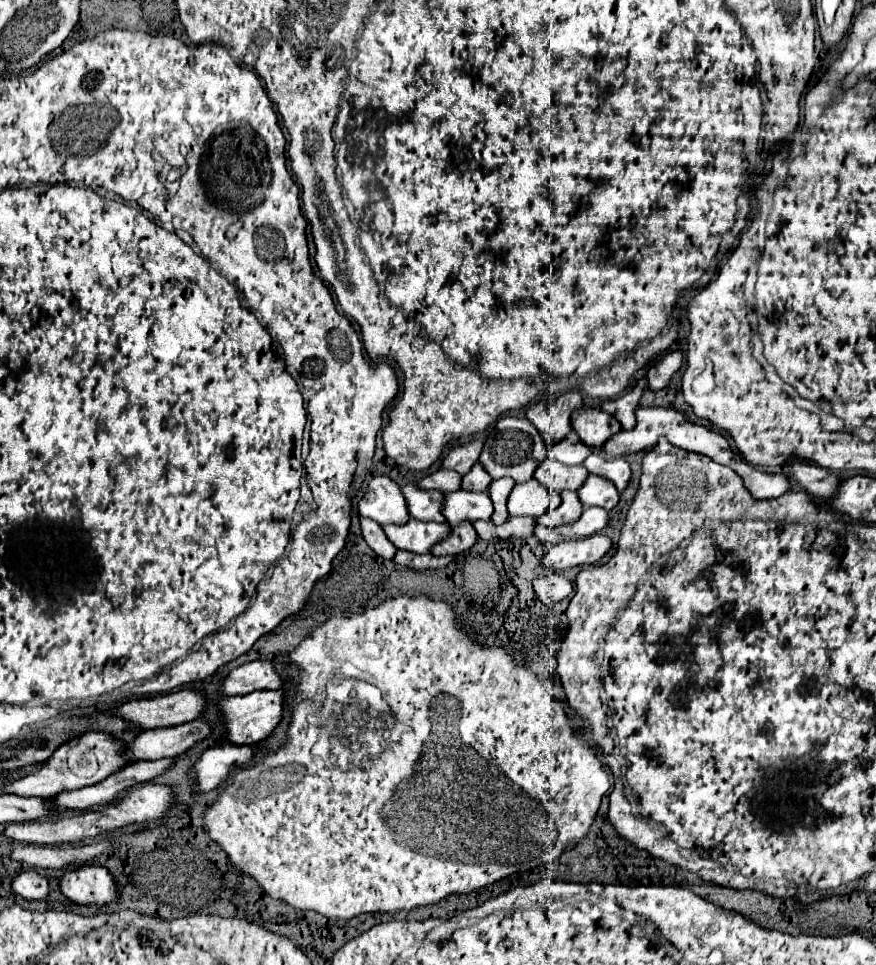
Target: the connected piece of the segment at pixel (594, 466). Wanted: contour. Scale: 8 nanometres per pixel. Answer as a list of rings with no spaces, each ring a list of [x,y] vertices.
[[[591,454],[584,460],[584,468],[588,468],[590,474],[602,476],[606,480],[610,480],[618,492],[622,492],[628,486],[630,480],[630,464],[624,458],[616,458],[616,460],[604,460],[602,456]]]

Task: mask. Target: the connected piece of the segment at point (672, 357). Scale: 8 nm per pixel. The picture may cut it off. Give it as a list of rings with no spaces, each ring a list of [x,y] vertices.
[[[668,352],[666,356],[662,356],[658,362],[654,362],[650,368],[648,368],[648,374],[646,374],[646,380],[648,380],[648,388],[650,390],[662,390],[670,378],[674,376],[674,372],[678,372],[682,366],[682,352]]]

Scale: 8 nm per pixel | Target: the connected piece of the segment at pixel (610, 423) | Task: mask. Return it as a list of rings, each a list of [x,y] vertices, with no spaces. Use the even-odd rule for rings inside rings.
[[[584,408],[572,416],[574,432],[592,448],[600,448],[610,436],[620,432],[620,424],[614,416],[602,412],[600,408]]]

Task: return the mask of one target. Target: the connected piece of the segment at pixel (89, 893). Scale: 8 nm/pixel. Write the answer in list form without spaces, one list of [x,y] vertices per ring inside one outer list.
[[[98,864],[66,868],[58,876],[58,882],[60,882],[60,892],[68,900],[82,906],[88,906],[88,904],[104,906],[118,896],[114,878],[104,866],[98,866]]]

